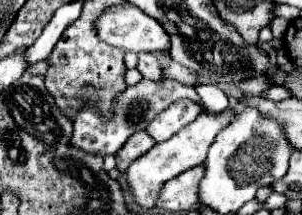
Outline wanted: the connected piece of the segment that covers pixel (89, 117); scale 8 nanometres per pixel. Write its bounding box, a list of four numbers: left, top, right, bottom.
[71,79,199,157]

